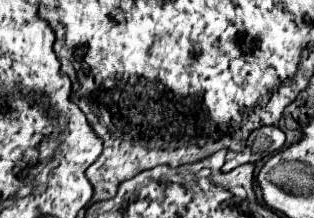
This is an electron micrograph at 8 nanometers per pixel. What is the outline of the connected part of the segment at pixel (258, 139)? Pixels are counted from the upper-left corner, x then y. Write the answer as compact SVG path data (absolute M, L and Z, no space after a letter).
M262 126L258 130L254 130L248 138L248 146L238 152L238 154L232 154L226 164L222 166L222 172L228 172L228 170L234 170L242 164L248 164L248 162L260 162L264 160L266 156L270 156L272 152L280 150L286 142L286 134L278 128L278 126Z

